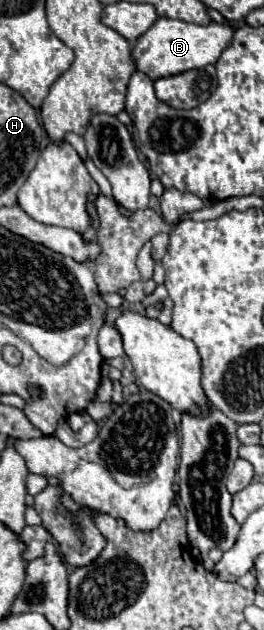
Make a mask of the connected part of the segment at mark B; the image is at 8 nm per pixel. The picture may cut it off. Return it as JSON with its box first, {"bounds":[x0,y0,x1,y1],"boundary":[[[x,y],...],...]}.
{"bounds":[132,18,236,80],"boundary":[[[158,18],[154,26],[136,40],[132,56],[136,68],[146,72],[152,80],[156,80],[160,76],[172,76],[194,68],[204,68],[206,64],[216,64],[222,50],[230,46],[234,32],[236,28],[230,24],[210,22],[206,26],[200,26],[200,24],[188,24],[172,18]]]}

